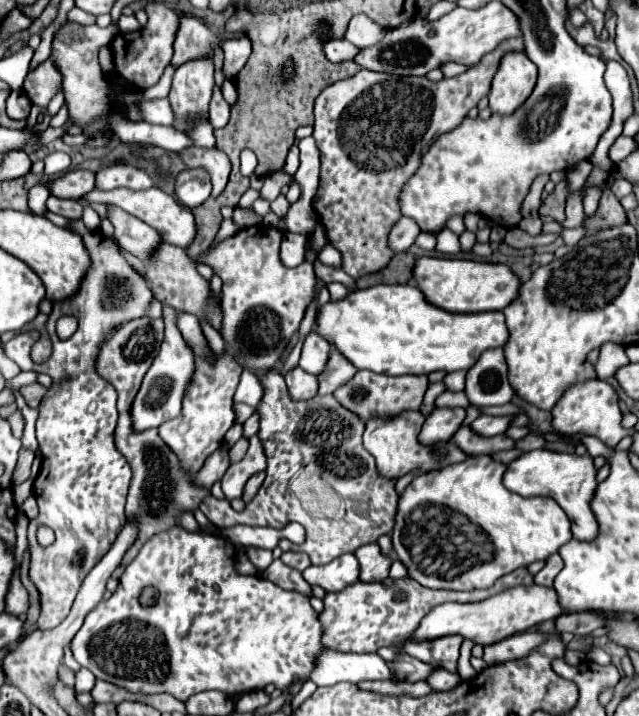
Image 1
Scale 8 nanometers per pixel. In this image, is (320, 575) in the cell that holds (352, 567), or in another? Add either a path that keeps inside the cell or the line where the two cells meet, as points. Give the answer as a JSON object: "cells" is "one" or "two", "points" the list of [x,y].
{"cells":"one","points":[[336,574]]}

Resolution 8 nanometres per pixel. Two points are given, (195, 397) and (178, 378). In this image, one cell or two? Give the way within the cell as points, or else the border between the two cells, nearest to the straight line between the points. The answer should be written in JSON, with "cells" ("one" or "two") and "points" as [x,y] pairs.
{"cells":"two","points":[[158,429],[164,422],[181,414],[182,402],[186,397],[186,392],[188,392],[189,387],[192,385],[194,374],[197,373],[195,357]]}

